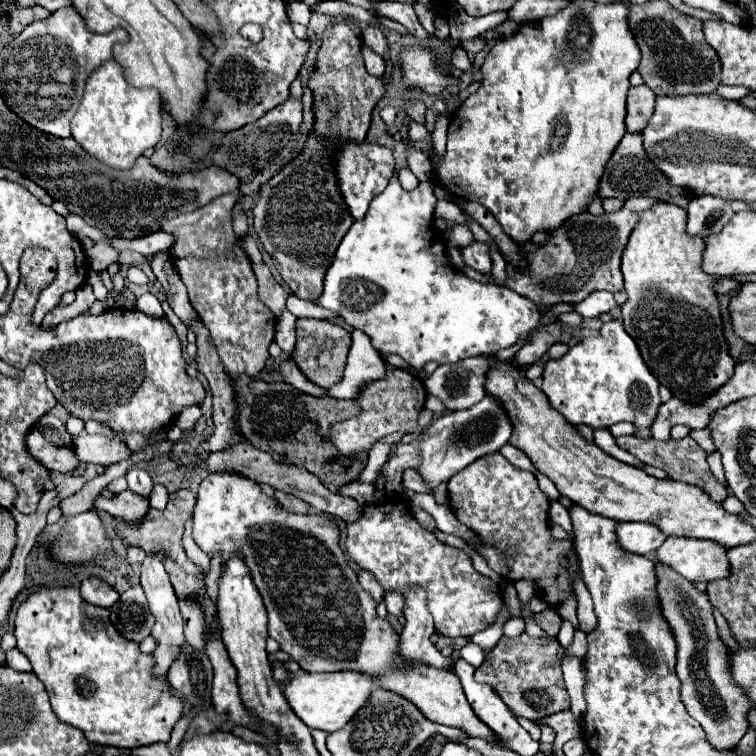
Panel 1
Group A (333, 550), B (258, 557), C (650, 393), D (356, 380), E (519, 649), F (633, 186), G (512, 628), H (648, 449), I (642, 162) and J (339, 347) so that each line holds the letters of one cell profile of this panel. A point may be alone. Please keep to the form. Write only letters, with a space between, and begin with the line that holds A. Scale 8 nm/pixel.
A B
C
D
E
F I
G
H
J

